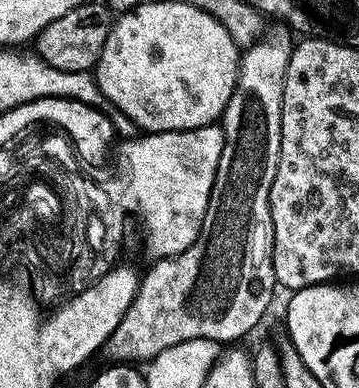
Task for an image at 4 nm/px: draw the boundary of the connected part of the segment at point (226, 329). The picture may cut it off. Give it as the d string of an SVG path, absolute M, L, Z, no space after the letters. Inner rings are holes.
M275 26L279 27L273 28L271 32L269 32L270 30L268 30L266 34L264 34L262 38L260 38L258 43L253 44L252 47L248 47L246 48L246 50L242 52L239 61L239 80L237 81L237 87L235 89L235 92L233 93L233 97L229 101L229 105L225 109L225 113L223 114L221 120L223 136L225 137L225 153L221 153L221 165L217 169L217 181L215 182L215 184L213 185L213 189L211 190L211 200L209 201L209 213L205 217L205 221L203 222L203 228L201 229L201 233L197 237L197 241L189 250L187 250L185 253L181 253L179 255L179 258L174 260L174 263L172 263L172 260L170 259L160 259L158 260L158 262L154 264L155 268L153 268L152 271L148 273L148 275L144 274L142 276L141 282L139 284L139 292L137 293L137 297L133 301L133 305L129 309L129 313L125 313L125 317L121 321L121 325L117 329L117 333L113 333L113 337L111 337L103 347L101 357L102 359L104 358L105 360L107 360L105 362L113 362L117 365L133 365L138 363L137 361L144 361L144 363L150 363L152 360L157 358L157 356L160 356L161 353L165 353L165 351L168 349L176 348L177 345L185 344L189 341L201 341L202 339L204 339L205 341L213 341L214 343L220 345L226 345L226 343L231 343L227 345L235 345L238 344L235 343L238 341L238 339L243 339L246 337L246 335L253 334L254 331L258 329L259 322L261 322L262 319L266 317L267 310L270 309L271 302L273 302L275 299L275 291L277 292L277 284L275 281L275 230L273 229L273 213L271 212L271 194L273 193L273 181L277 177L277 169L279 168L279 162L281 161L281 137L283 136L283 102L285 101L285 77L287 76L287 70L289 69L289 61L293 57L293 53L295 52L295 48L297 46L296 40L291 40L291 38L293 38L292 32L288 30L286 26ZM171 267L175 267L175 283L171 283Z

